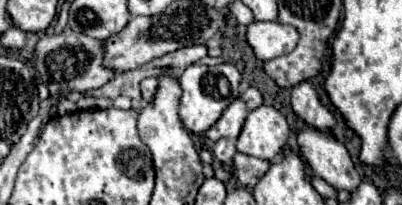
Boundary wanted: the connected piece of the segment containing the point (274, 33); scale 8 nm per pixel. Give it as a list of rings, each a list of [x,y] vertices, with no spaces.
[[[252,22],[246,32],[246,40],[260,60],[272,60],[292,52],[298,38],[294,26],[280,22]]]

